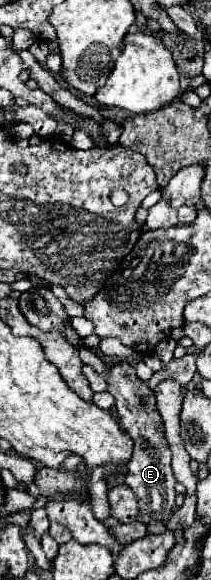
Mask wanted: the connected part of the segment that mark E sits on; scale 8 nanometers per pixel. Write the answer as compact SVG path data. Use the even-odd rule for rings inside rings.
M109 355L113 363L107 363L107 391L115 397L115 407L119 423L129 437L133 437L133 455L127 463L125 483L133 489L139 499L137 521L149 527L149 533L163 533L165 523L169 521L169 511L175 505L175 475L171 471L171 449L165 439L163 419L157 409L155 391L137 377L135 369L127 365L121 357Z

